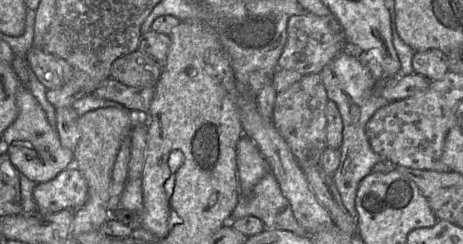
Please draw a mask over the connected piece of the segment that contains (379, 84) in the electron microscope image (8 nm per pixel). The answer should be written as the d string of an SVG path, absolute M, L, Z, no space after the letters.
M342 51L330 64L320 72L321 79L327 91L328 99L335 102L342 117L343 140L340 146L340 163L333 174L333 180L340 193L343 205L349 214L356 218L356 192L361 180L373 171L374 166L382 160L371 147L366 135L366 124L381 107L389 102L382 97L389 78L384 76L374 79L369 69L357 58L352 51Z

